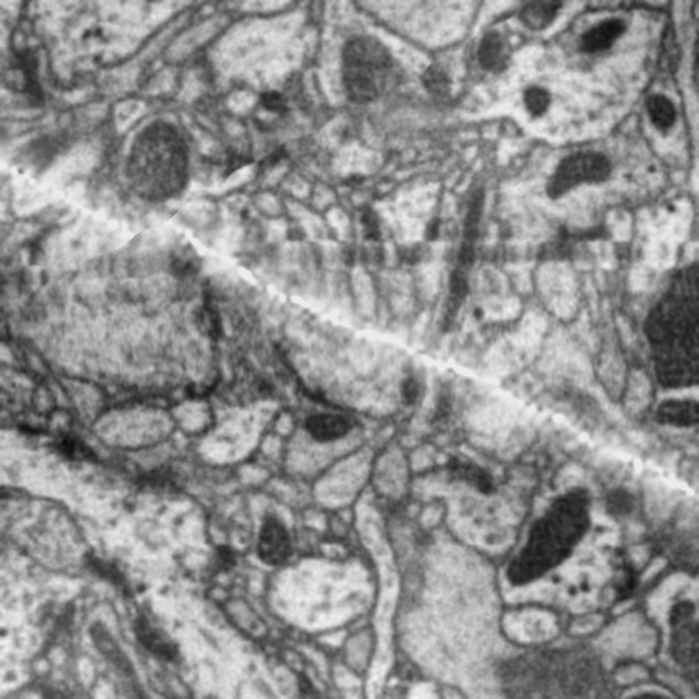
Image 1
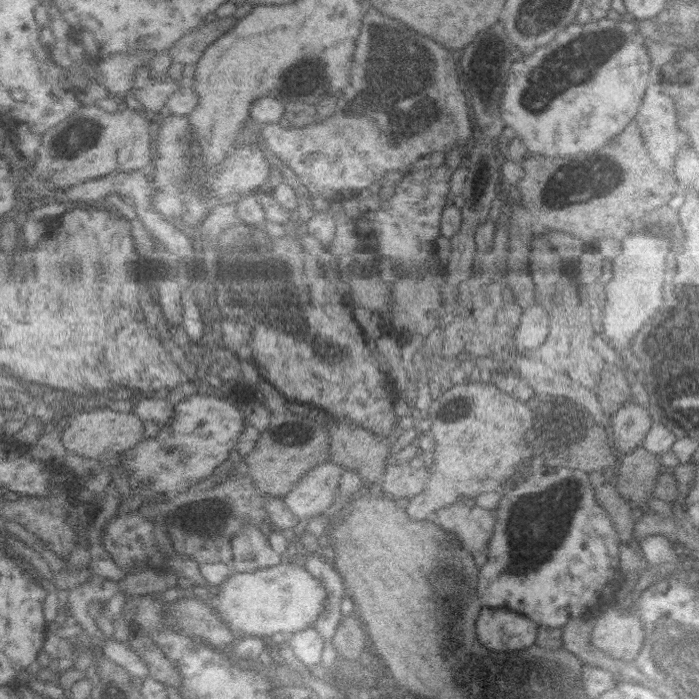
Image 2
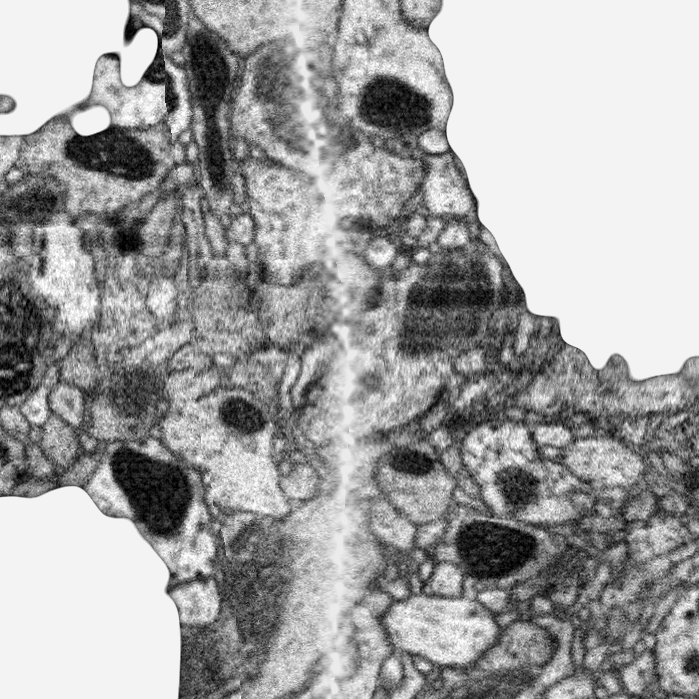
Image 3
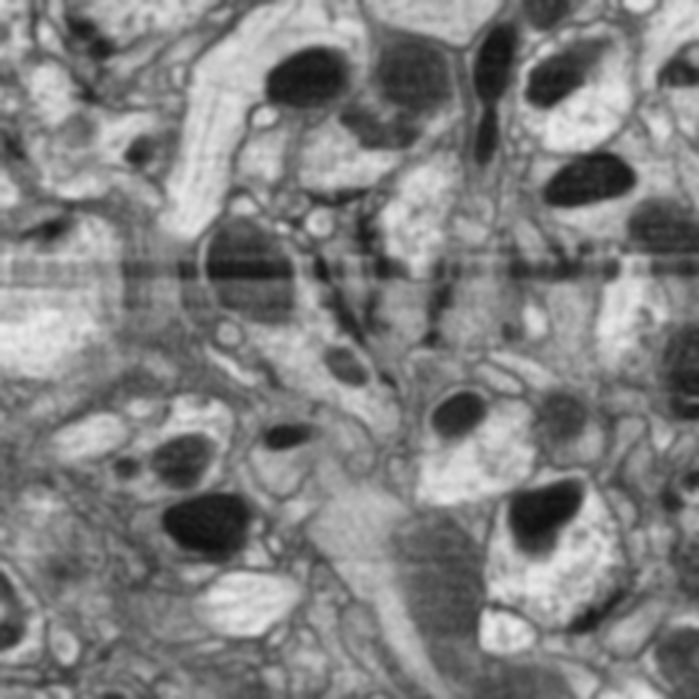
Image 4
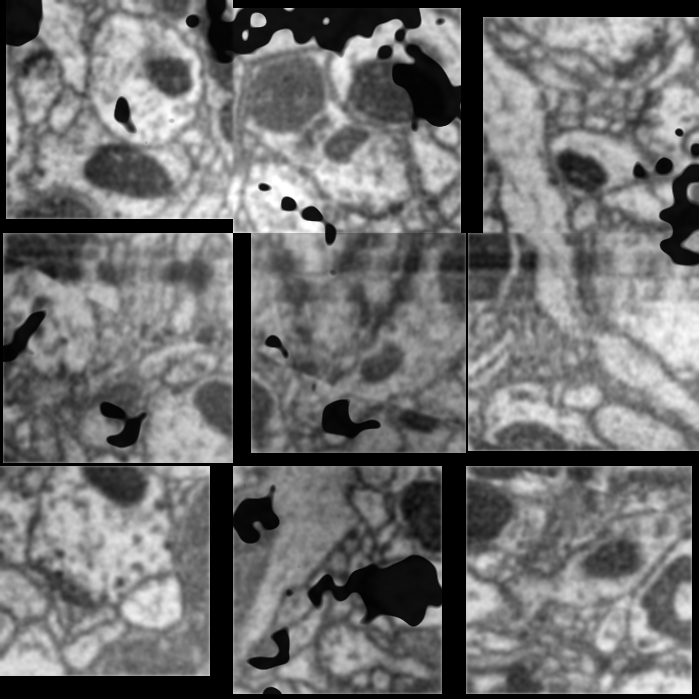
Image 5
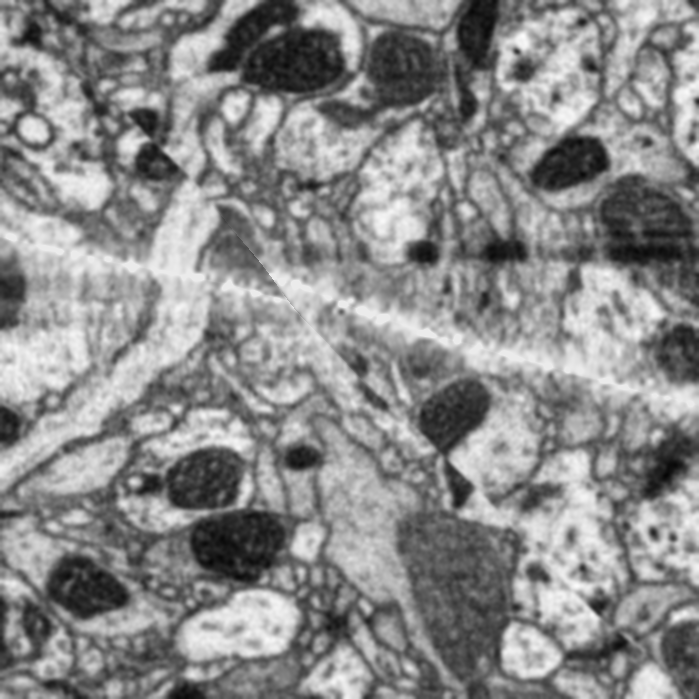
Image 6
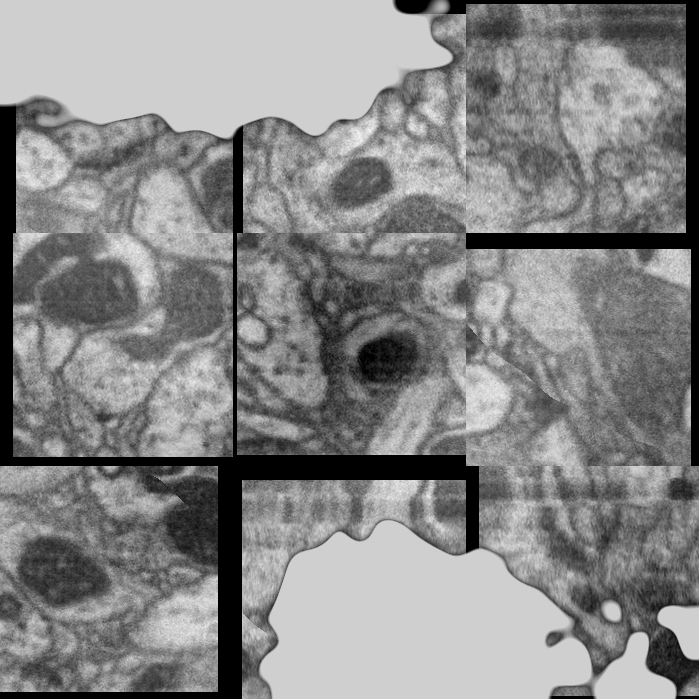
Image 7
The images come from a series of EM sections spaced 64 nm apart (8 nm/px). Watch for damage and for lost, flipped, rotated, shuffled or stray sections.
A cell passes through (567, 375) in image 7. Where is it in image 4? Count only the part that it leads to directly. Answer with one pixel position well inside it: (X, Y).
(357, 619)

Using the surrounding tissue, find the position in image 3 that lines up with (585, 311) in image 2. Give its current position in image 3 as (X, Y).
(111, 283)

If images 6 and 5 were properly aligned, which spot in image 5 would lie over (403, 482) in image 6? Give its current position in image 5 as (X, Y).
(320, 446)

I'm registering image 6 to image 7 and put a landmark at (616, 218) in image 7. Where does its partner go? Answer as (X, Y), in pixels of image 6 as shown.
(642, 445)

